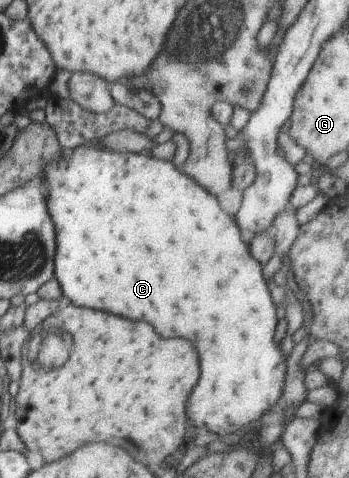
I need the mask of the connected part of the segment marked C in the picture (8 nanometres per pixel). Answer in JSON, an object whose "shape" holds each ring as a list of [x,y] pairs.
{"shape":[[[91,140],[75,149],[67,150],[62,157],[48,163],[43,170],[41,187],[56,231],[54,277],[58,280],[63,294],[73,305],[114,312],[114,314],[130,318],[130,320],[144,320],[144,322],[150,322],[156,328],[156,332],[160,332],[160,336],[188,338],[190,342],[194,342],[194,346],[198,348],[198,354],[200,354],[202,372],[200,372],[200,380],[188,400],[186,412],[198,428],[207,428],[210,432],[224,436],[236,432],[247,424],[258,424],[258,419],[266,412],[270,412],[282,394],[287,359],[280,352],[280,346],[274,342],[274,332],[276,332],[278,323],[276,307],[270,298],[270,290],[266,285],[267,280],[262,275],[263,266],[254,258],[254,253],[250,252],[248,238],[239,229],[235,218],[220,207],[217,196],[202,188],[181,168],[175,168],[172,161],[158,159],[148,153],[111,151],[101,147],[97,142]]]}

